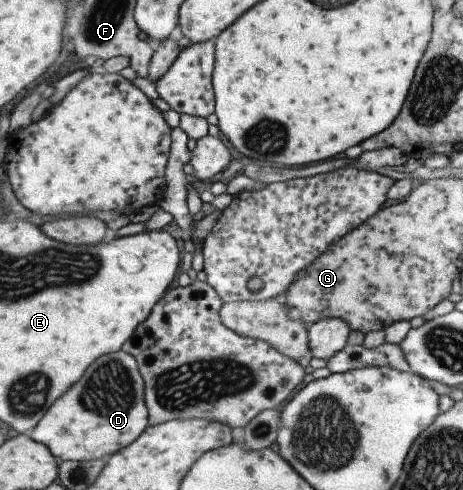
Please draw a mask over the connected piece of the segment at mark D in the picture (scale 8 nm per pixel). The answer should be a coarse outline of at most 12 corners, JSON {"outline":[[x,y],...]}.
{"outline":[[101,355],[27,435],[101,459],[149,425],[131,355]]}

